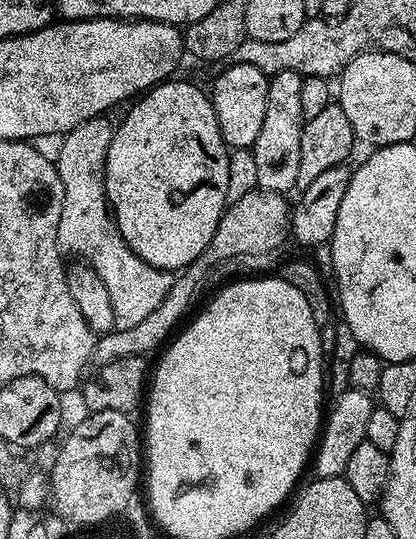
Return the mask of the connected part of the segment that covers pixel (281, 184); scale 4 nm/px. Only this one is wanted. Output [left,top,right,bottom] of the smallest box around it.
[251,70,305,194]

